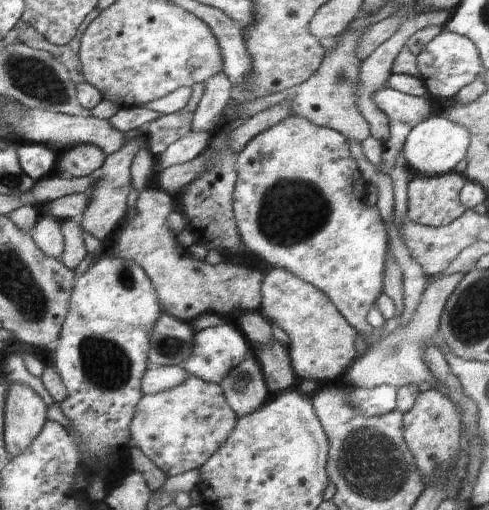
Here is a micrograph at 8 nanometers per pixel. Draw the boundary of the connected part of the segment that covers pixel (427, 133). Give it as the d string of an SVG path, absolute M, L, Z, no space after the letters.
M429 115L424 121L415 124L406 136L402 146L402 155L411 175L436 177L454 170L455 166L466 158L469 144L469 131L459 123L451 122L443 115Z

